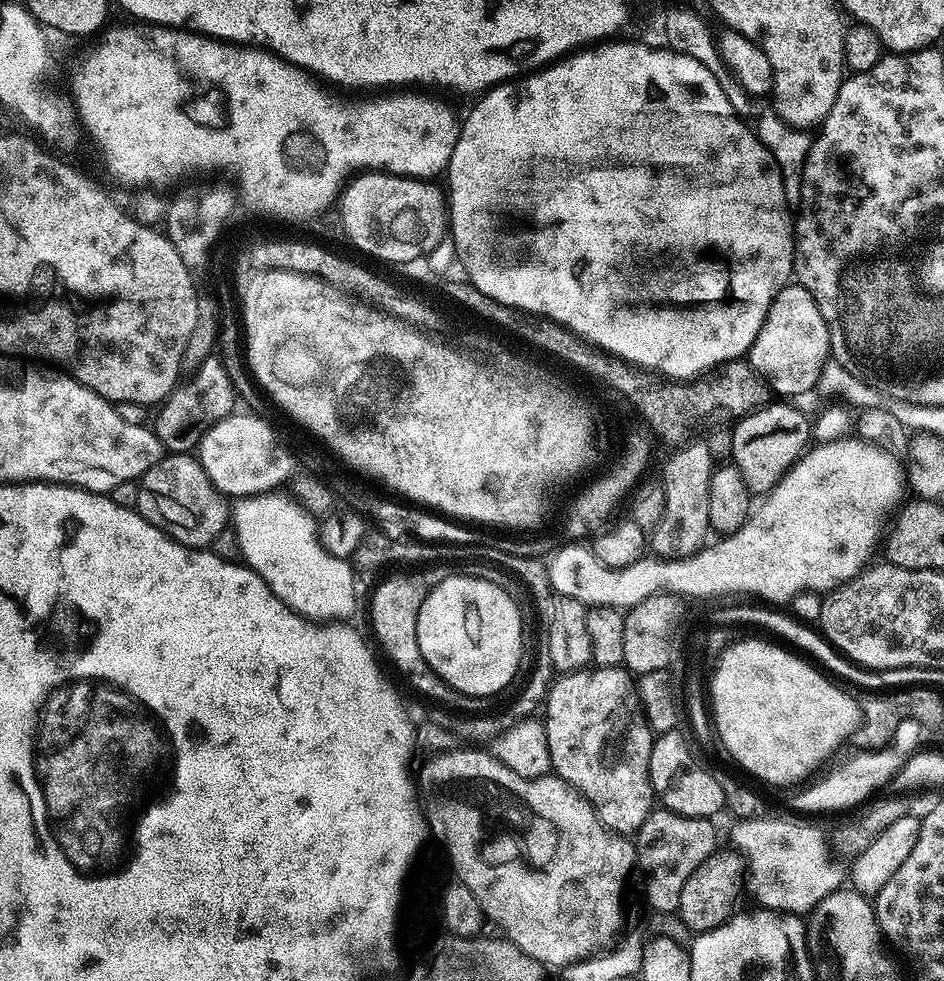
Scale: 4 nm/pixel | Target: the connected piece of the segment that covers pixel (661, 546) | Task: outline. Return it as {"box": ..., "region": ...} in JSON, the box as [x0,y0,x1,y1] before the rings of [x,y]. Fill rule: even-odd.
{"box":[650,440,714,558],"region":[[[696,440],[681,443],[675,450],[667,453],[668,461],[664,464],[664,519],[656,525],[650,536],[650,548],[655,555],[661,558],[683,558],[693,556],[705,547],[704,538],[710,533],[710,478],[714,461],[712,452]],[[653,535],[653,536],[652,536]]]}

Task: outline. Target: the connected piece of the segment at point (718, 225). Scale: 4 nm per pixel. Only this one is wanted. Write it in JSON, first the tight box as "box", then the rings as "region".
{"box":[446,39,796,381],"region":[[[619,39],[617,42],[601,42],[571,54],[523,77],[506,84],[498,84],[489,88],[479,97],[480,100],[468,112],[468,118],[460,124],[460,136],[454,146],[454,154],[450,154],[450,162],[446,169],[448,188],[446,187],[446,212],[450,217],[450,237],[456,247],[459,267],[464,267],[463,275],[486,298],[494,298],[511,308],[519,308],[522,312],[531,312],[546,320],[561,324],[569,332],[580,337],[585,344],[616,356],[626,364],[641,370],[655,370],[659,375],[672,381],[694,381],[701,374],[715,370],[732,360],[739,360],[751,348],[754,338],[758,338],[758,330],[762,330],[762,322],[766,322],[766,310],[770,310],[770,302],[786,287],[794,276],[796,263],[796,233],[794,231],[794,212],[786,198],[784,179],[779,166],[774,162],[770,150],[761,142],[751,127],[748,128],[739,120],[738,111],[729,103],[723,85],[700,62],[685,55],[677,55],[667,46],[651,48],[648,44],[631,44],[630,41]]]}

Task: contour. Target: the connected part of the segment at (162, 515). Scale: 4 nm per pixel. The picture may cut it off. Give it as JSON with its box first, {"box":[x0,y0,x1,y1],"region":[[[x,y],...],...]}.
{"box":[135,454,230,549],"region":[[[165,454],[140,477],[135,509],[172,540],[187,548],[207,549],[230,524],[230,504],[192,454]]]}

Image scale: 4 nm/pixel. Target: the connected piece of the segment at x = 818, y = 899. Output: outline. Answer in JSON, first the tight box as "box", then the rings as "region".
{"box":[731,814,841,914],"region":[[[761,814],[759,816],[750,817],[748,819],[737,819],[732,828],[732,844],[731,847],[742,857],[746,865],[746,888],[752,896],[757,900],[759,907],[764,910],[771,910],[774,912],[782,912],[785,914],[805,914],[813,908],[819,909],[819,906],[825,898],[832,892],[835,892],[841,887],[840,872],[836,869],[836,864],[832,861],[832,852],[828,849],[828,840],[824,837],[824,832],[816,824],[807,824],[807,819],[794,818],[798,820],[791,820],[788,816],[768,816],[768,814]]]}

